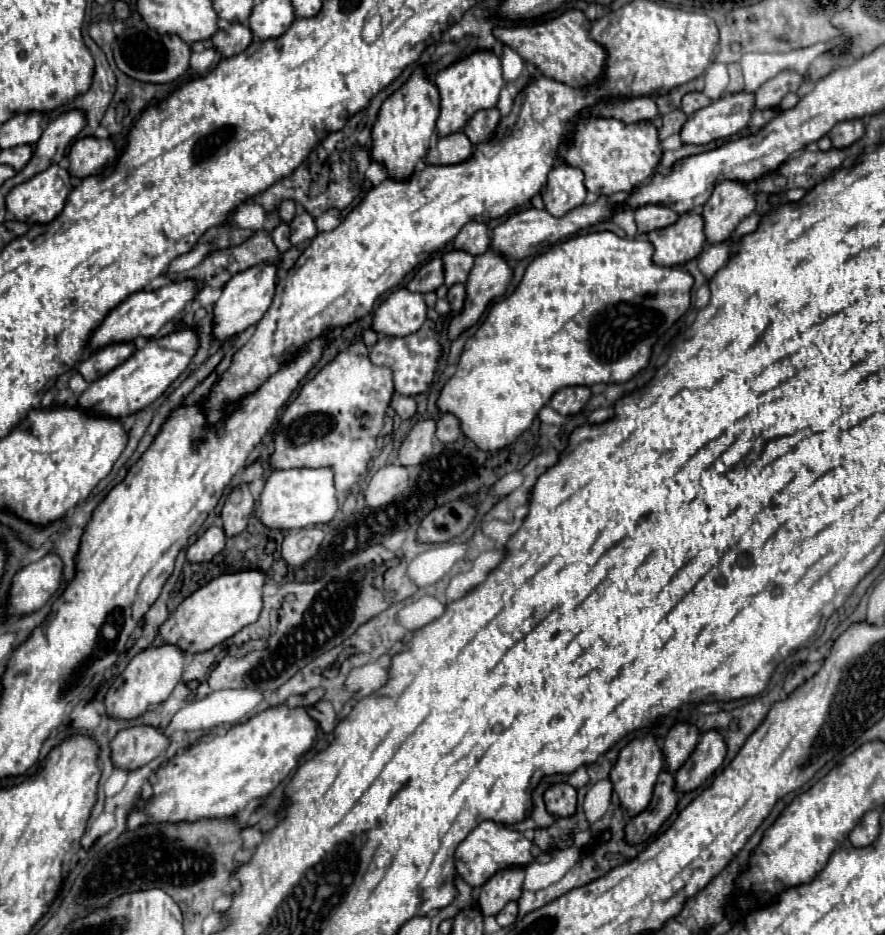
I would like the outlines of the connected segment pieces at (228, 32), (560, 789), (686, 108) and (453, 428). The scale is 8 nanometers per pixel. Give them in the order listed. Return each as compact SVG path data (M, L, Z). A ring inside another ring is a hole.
M235 22L235 24L229 24L227 28L219 30L219 42L215 44L215 50L221 56L229 58L229 56L235 56L235 54L243 52L251 44L251 40L253 40L251 30L243 24Z
M555 784L545 792L545 804L553 816L573 816L577 808L577 790L569 784Z
M689 92L689 94L683 96L681 110L683 110L687 116L691 116L693 112L697 112L699 108L705 108L705 106L709 106L709 104L711 104L711 100L709 100L703 92Z
M443 414L437 422L437 438L441 442L455 442L461 436L461 424L453 414Z

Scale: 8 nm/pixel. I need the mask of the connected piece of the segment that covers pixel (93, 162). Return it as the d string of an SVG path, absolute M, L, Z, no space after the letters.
M79 138L69 152L69 172L77 178L91 174L101 174L103 168L109 168L117 160L117 150L111 138Z

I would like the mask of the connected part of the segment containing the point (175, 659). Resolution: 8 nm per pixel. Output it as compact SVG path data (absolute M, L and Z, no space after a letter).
M153 646L153 648L147 648L145 652L137 654L127 664L123 674L117 676L115 682L111 684L111 688L107 690L105 714L115 720L131 720L131 718L143 716L149 710L149 706L165 702L169 698L169 694L173 692L175 684L181 680L185 662L187 662L187 656L183 652L179 652L179 648L175 648L175 646Z

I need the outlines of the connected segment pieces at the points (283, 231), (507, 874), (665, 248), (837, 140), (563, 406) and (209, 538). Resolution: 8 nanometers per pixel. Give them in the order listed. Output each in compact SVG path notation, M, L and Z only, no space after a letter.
M281 222L281 224L273 230L271 238L273 238L273 242L275 242L275 246L277 246L277 250L279 250L281 254L291 248L291 242L289 242L289 226L287 226L287 224Z
M507 868L497 872L491 880L481 886L479 892L479 910L483 916L497 916L503 906L511 900L519 900L523 892L523 868Z
M683 214L675 224L649 232L649 242L653 244L653 262L659 266L685 264L699 256L705 244L703 218Z
M855 118L855 120L843 120L835 124L833 130L829 132L829 138L835 148L847 148L853 142L857 142L863 134L865 134L865 124L861 118Z
M567 386L553 394L549 406L561 416L571 416L577 414L589 398L591 398L591 390L587 386Z
M211 526L201 538L197 538L187 548L187 560L189 562L209 562L215 554L219 554L225 546L225 532L219 526Z

